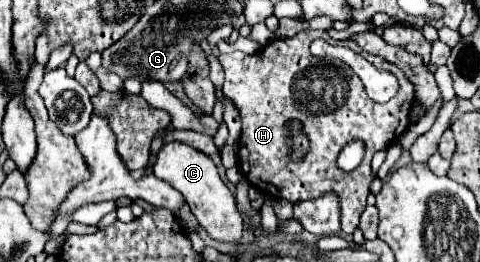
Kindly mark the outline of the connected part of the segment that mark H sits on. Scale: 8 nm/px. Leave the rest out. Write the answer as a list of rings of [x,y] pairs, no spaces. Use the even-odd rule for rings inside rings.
[[[307,29],[291,39],[273,39],[253,55],[243,51],[219,55],[225,69],[223,93],[235,101],[241,115],[243,127],[239,137],[239,169],[245,179],[273,199],[287,199],[291,203],[313,199],[327,191],[337,193],[341,197],[343,233],[351,235],[359,225],[369,185],[373,181],[371,157],[375,151],[385,149],[393,139],[401,137],[409,127],[409,109],[415,99],[415,87],[395,63],[387,63],[377,55],[381,69],[399,75],[401,89],[387,103],[371,101],[359,75],[355,75],[349,65],[319,59],[309,53],[313,39],[327,39],[327,35],[321,33],[323,31]],[[289,119],[299,119],[311,139],[309,155],[299,161],[287,159],[285,123]],[[351,137],[361,137],[367,143],[367,153],[355,171],[345,173],[335,165],[335,159]]]

